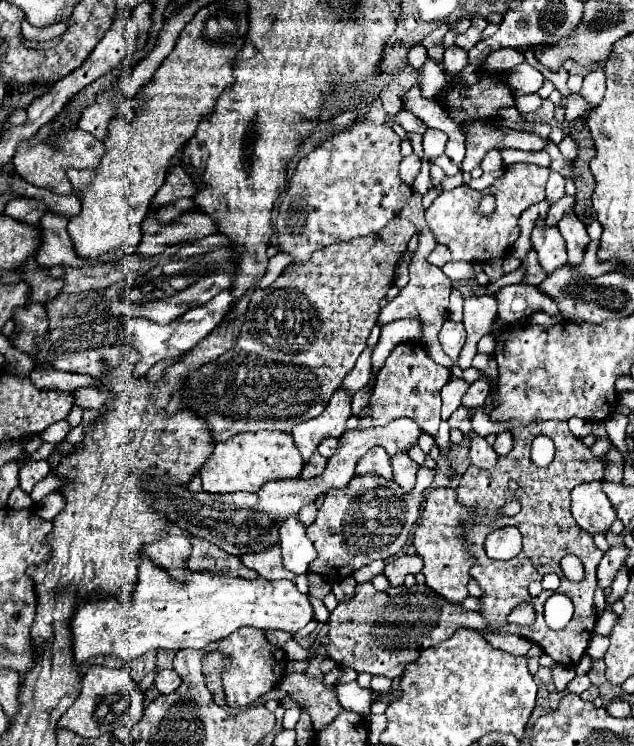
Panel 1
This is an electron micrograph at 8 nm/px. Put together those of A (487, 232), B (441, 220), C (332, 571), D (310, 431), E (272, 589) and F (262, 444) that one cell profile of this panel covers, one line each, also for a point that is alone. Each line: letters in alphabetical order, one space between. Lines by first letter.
A B
C
D
E
F

